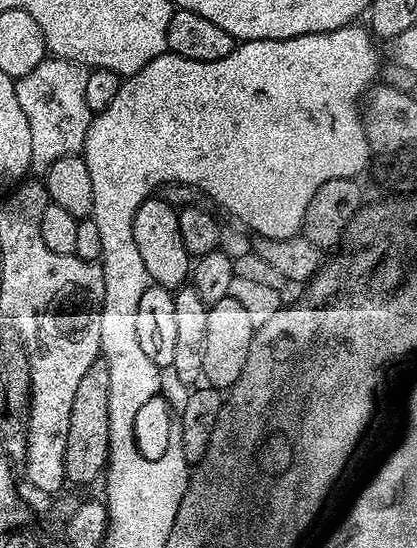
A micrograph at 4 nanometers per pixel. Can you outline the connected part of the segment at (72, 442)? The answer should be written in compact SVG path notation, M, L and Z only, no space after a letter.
M98 360L87 368L75 400L71 404L71 424L67 424L67 448L63 448L63 468L70 483L85 486L102 475L109 459L109 421L107 420L107 368Z

